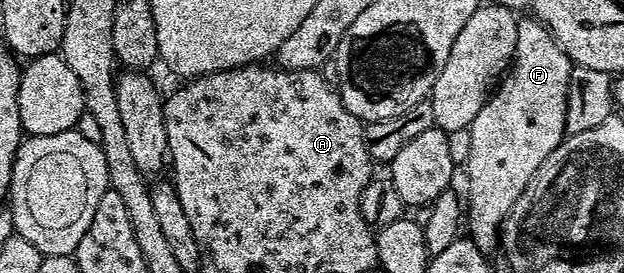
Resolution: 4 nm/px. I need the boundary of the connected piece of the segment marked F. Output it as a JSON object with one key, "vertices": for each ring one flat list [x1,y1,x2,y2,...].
{"vertices":[[523,16,516,31,514,60,469,127,472,147,464,172,470,201,468,197,464,225,470,228,469,240,481,253,493,254,500,241,503,218,528,187,528,179,536,175,536,167,567,136,566,92,571,68,570,56,552,34,533,17]]}

